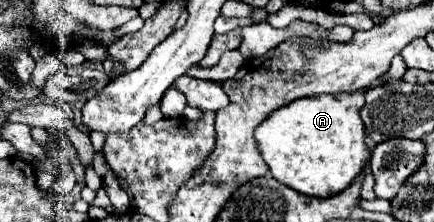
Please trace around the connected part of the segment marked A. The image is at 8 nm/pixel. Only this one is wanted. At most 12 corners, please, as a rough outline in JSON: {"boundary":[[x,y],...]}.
{"boundary":[[367,88],[301,98],[255,128],[273,178],[329,198],[369,162]]}

